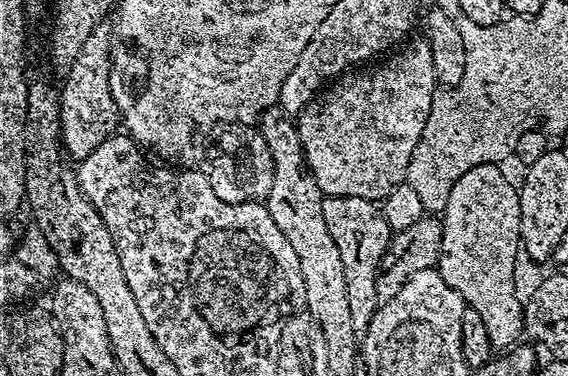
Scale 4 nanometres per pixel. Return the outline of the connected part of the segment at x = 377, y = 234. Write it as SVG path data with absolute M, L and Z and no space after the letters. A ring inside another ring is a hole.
M324 196L322 218L326 218L326 230L330 230L330 238L334 238L334 246L338 246L338 255L342 257L351 325L356 333L363 334L367 332L378 307L375 284L389 255L389 244L394 233L386 222L383 211L366 198Z

